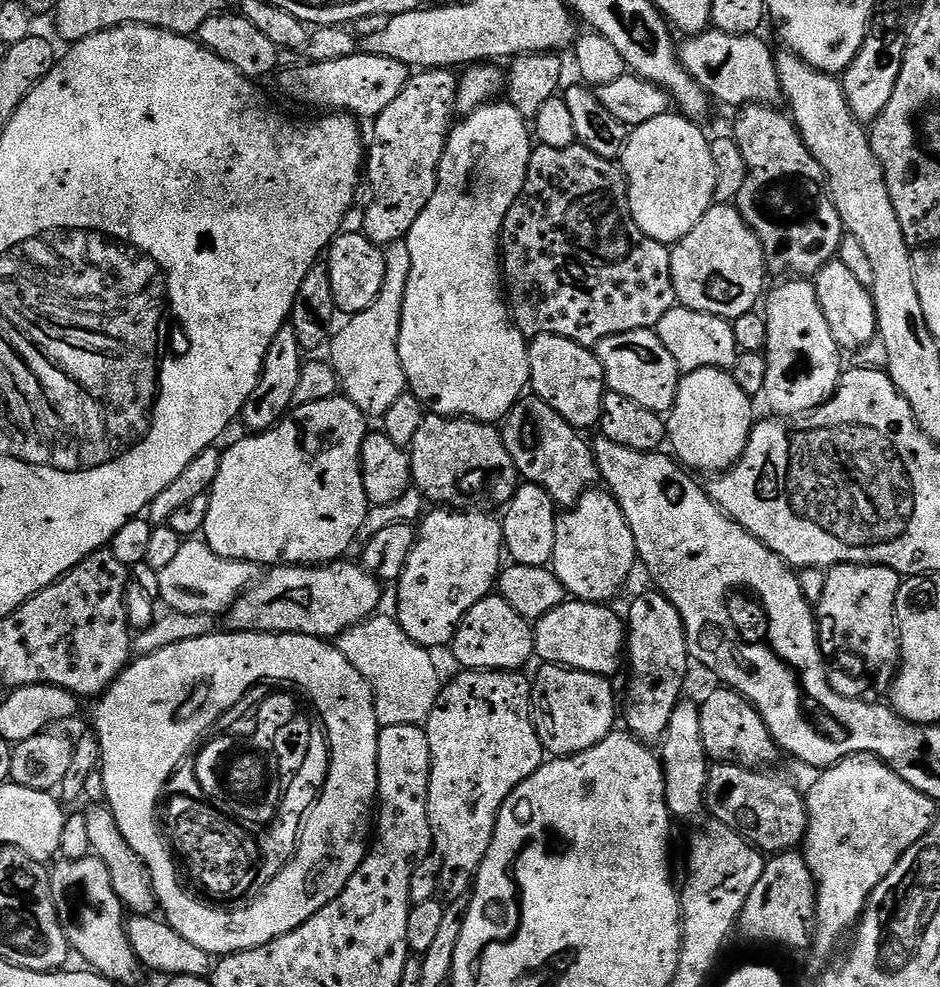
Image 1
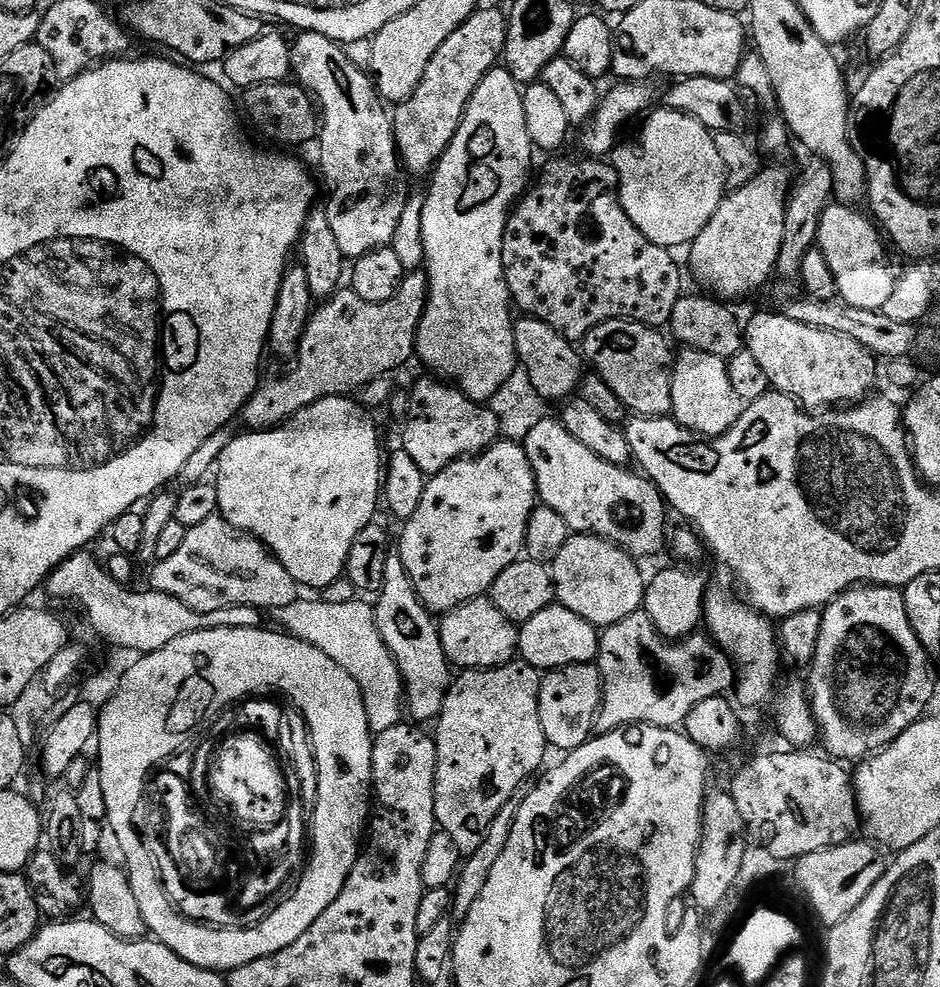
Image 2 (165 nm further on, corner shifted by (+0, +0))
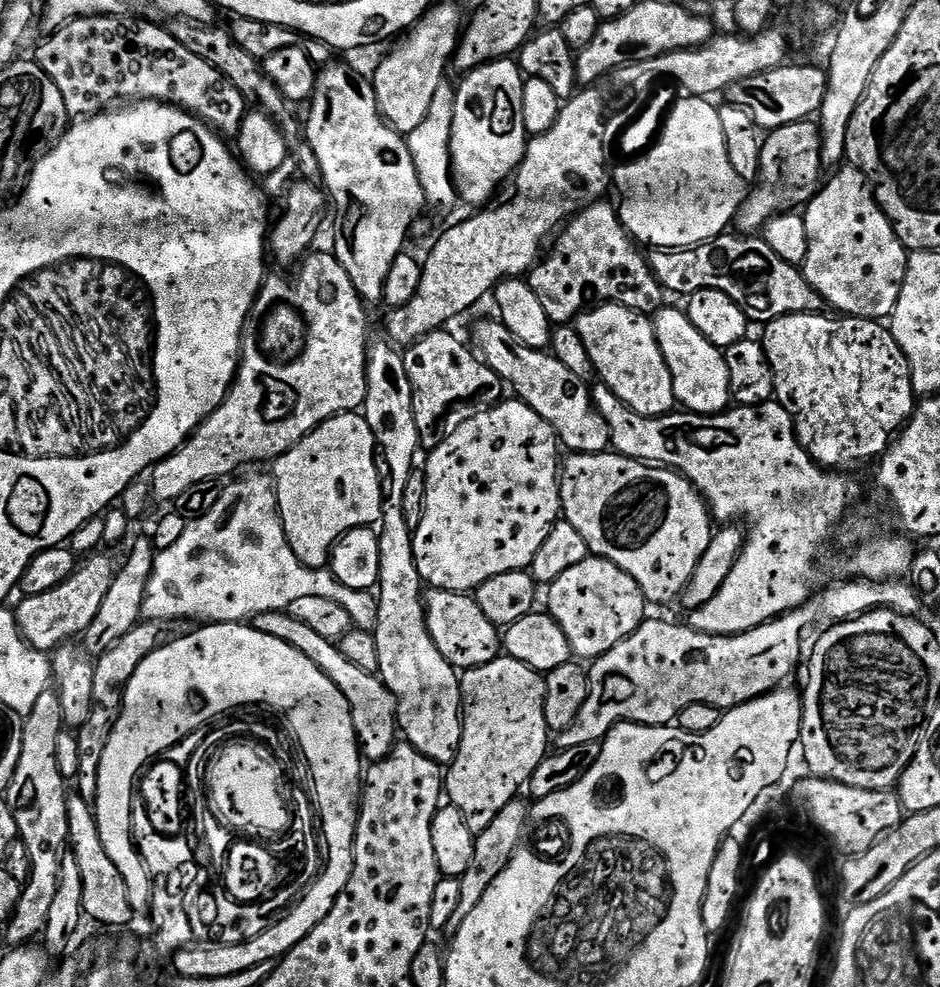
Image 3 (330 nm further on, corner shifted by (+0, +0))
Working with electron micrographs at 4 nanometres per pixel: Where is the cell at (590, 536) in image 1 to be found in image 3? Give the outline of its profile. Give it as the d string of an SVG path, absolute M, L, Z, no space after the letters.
M589 555L588 559L578 562L578 566L570 566L566 574L547 585L546 592L548 615L562 626L562 634L566 634L566 642L570 642L573 657L584 662L597 660L606 654L606 650L614 650L618 642L634 634L646 619L646 601L638 582L634 582L626 570L600 556Z

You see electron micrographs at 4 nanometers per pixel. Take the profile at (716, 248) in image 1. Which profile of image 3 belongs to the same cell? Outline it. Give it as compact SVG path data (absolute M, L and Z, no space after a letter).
M811 119L771 129L763 137L763 141L760 175L755 185L757 188L749 196L747 193L743 197L734 221L735 227L744 234L759 233L772 217L780 215L785 210L795 209L797 207L795 204L803 205L822 180L820 130Z

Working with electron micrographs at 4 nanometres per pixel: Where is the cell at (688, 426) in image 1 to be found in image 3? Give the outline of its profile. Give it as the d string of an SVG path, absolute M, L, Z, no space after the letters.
M683 307L661 308L655 313L654 327L662 358L666 358L666 366L674 382L677 405L689 412L697 412L700 416L715 416L717 412L725 411L732 400L732 392L730 370L726 370L723 351L706 342L706 338L702 338Z

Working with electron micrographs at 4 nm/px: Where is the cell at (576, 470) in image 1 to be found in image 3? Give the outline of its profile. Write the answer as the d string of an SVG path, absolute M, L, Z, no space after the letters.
M615 450L573 452L563 457L560 466L560 510L563 519L568 520L582 538L586 538L589 553L626 570L626 574L638 582L649 605L668 604L675 596L676 599L683 597L684 587L690 582L714 535L714 521L708 502L686 477L670 468L631 460Z

